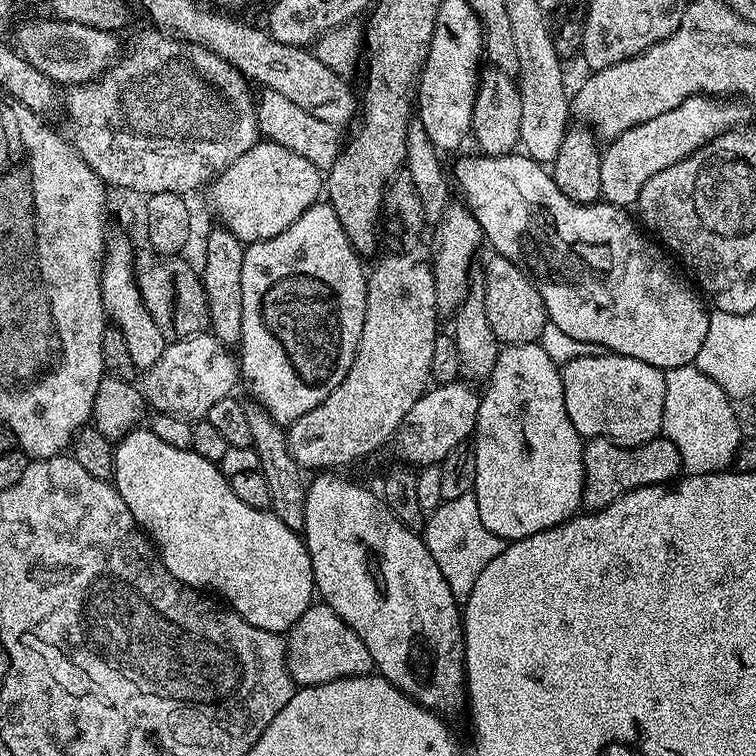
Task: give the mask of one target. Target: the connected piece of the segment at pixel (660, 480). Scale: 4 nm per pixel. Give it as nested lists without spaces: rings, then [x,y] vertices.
[[[601,436],[591,437],[584,445],[583,507],[588,510],[605,508],[630,490],[651,484],[667,484],[677,479],[681,472],[678,448],[668,439],[657,438],[637,448],[624,448]]]

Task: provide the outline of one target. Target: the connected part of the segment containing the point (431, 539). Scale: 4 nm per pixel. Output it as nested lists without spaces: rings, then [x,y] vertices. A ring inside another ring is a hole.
[[[475,491],[462,494],[462,498],[444,500],[433,512],[427,513],[422,539],[426,550],[430,550],[430,558],[438,562],[438,570],[442,570],[446,586],[450,586],[450,594],[454,594],[458,602],[468,599],[470,590],[474,590],[474,582],[478,582],[478,574],[502,554],[506,543],[498,534],[486,530],[478,514]]]

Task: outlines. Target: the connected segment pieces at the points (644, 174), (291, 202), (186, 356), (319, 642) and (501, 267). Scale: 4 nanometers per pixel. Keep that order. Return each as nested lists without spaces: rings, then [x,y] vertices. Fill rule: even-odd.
[[[691,96],[674,110],[666,110],[656,118],[650,118],[648,122],[642,122],[626,130],[603,149],[600,158],[601,197],[607,203],[617,204],[622,209],[627,209],[628,204],[635,205],[639,201],[642,186],[646,186],[646,182],[650,182],[650,178],[654,178],[658,170],[666,170],[666,166],[674,166],[674,162],[686,158],[707,140],[713,140],[715,136],[733,131],[737,126],[743,125],[740,123],[747,118],[747,110],[749,111],[743,103],[732,98]]]
[[[258,142],[242,158],[238,158],[215,180],[211,181],[212,208],[220,215],[219,223],[234,233],[239,240],[255,242],[274,238],[286,230],[304,213],[311,204],[317,203],[322,196],[322,172],[310,161],[294,154],[294,150],[286,150],[286,146],[278,146],[271,142]]]
[[[211,334],[171,341],[165,347],[162,358],[143,373],[145,401],[151,407],[153,404],[156,412],[183,416],[193,422],[207,417],[210,406],[233,395],[232,387],[238,384],[238,360],[228,352],[231,351]]]
[[[314,602],[294,622],[294,626],[286,633],[288,649],[288,669],[297,685],[313,688],[316,684],[334,682],[351,676],[366,676],[373,671],[370,650],[366,650],[366,642],[334,614],[334,610],[323,602]]]
[[[495,254],[489,257],[482,275],[486,290],[486,318],[490,318],[490,330],[494,330],[504,346],[537,343],[543,327],[550,322],[548,311],[542,302],[539,283],[515,260],[507,260],[504,256]]]

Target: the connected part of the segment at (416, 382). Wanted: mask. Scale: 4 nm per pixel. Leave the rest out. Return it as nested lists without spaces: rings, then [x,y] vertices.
[[[412,248],[409,252],[392,252],[389,256],[382,256],[367,273],[366,322],[362,322],[358,350],[346,378],[342,378],[340,385],[322,403],[314,406],[314,410],[287,425],[288,449],[300,463],[301,469],[336,470],[339,464],[348,464],[351,460],[360,460],[378,451],[387,440],[395,437],[396,429],[406,414],[410,414],[414,402],[418,402],[429,387],[432,375],[430,357],[434,354],[434,342],[438,335],[436,287],[429,249]]]

